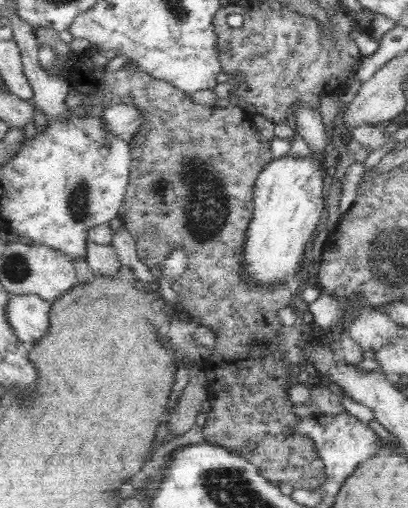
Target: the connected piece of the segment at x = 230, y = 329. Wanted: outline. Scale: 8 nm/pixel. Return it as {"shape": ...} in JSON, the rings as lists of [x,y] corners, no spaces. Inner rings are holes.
{"shape":[[[83,54],[78,55],[69,81],[86,94],[83,104],[105,107],[133,104],[146,117],[138,134],[131,140],[129,183],[119,210],[126,230],[135,240],[138,259],[158,277],[163,274],[164,261],[170,253],[176,248],[184,249],[188,267],[181,283],[173,285],[181,296],[181,303],[176,305],[176,309],[179,313],[185,311],[201,326],[212,329],[218,337],[218,345],[211,351],[210,358],[200,365],[206,374],[203,383],[208,399],[201,421],[204,442],[236,451],[246,461],[258,466],[260,474],[272,484],[286,482],[295,490],[320,487],[325,469],[312,439],[290,433],[290,426],[296,424],[300,417],[290,411],[295,405],[285,388],[289,370],[284,368],[284,360],[278,350],[272,352],[267,346],[261,346],[261,343],[276,338],[275,331],[282,326],[277,310],[289,306],[294,291],[288,282],[257,284],[249,280],[245,272],[247,262],[243,252],[255,209],[252,190],[260,170],[273,159],[270,142],[259,139],[252,116],[241,107],[208,107],[194,103],[192,94],[169,82],[152,78],[136,67],[122,67],[117,72],[106,73],[104,67],[93,69],[92,63]]]}

